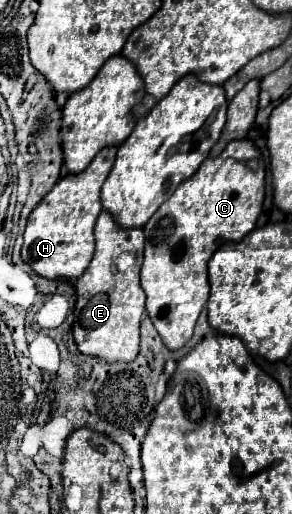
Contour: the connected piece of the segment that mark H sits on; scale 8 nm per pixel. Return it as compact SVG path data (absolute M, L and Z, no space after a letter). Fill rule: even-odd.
M104 147L94 161L90 163L90 167L78 175L68 175L64 179L60 179L54 189L42 199L40 207L36 207L30 217L28 217L28 225L24 231L24 245L22 245L22 261L30 265L30 269L46 279L74 279L80 277L84 273L84 269L90 265L92 255L94 255L94 223L102 211L100 205L100 187L106 181L112 165L114 165L114 157L116 157L116 147Z

